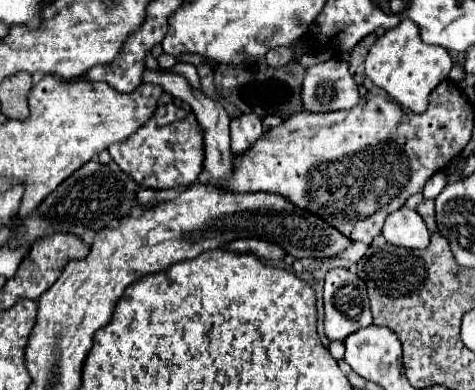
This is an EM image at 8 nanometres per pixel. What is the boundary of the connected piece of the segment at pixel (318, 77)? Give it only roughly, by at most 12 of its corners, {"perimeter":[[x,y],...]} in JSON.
{"perimeter":[[344,59],[310,67],[304,109],[314,113],[358,105]]}

